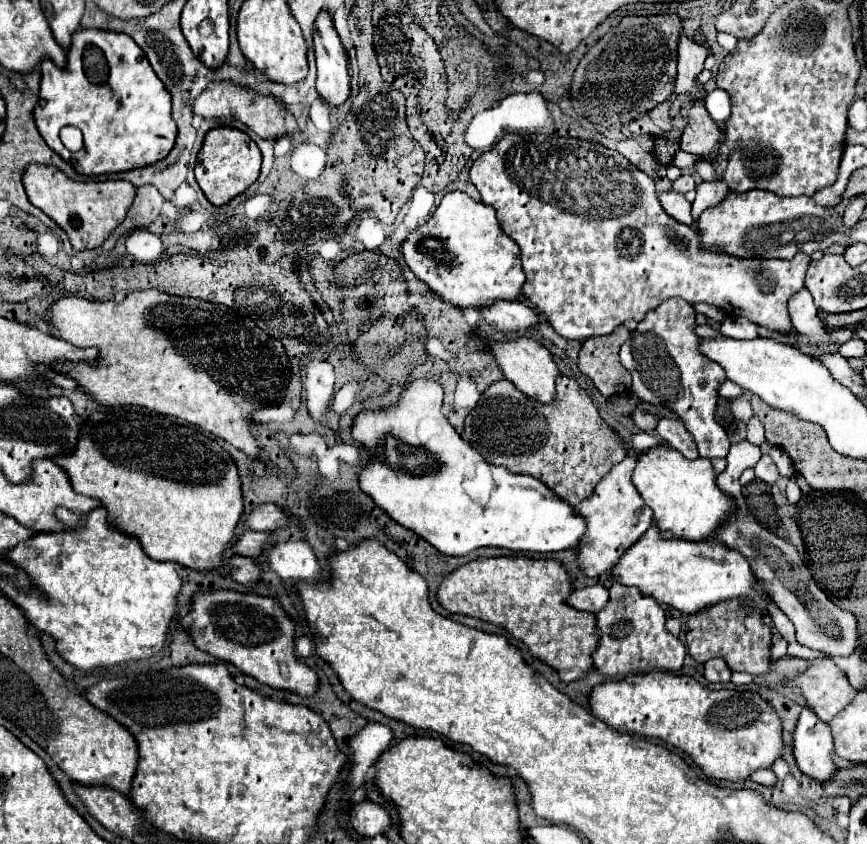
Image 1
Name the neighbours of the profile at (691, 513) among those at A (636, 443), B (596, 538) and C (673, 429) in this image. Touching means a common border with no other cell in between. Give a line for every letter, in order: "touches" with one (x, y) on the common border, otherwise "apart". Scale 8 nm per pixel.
A: touches (650, 448)
B: touches (638, 491)
C: touches (681, 452)

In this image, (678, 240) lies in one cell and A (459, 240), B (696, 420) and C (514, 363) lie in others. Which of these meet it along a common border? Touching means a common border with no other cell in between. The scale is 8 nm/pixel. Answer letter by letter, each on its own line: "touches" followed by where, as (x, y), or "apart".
A: touches (512, 240)
B: touches (667, 300)
C: apart

